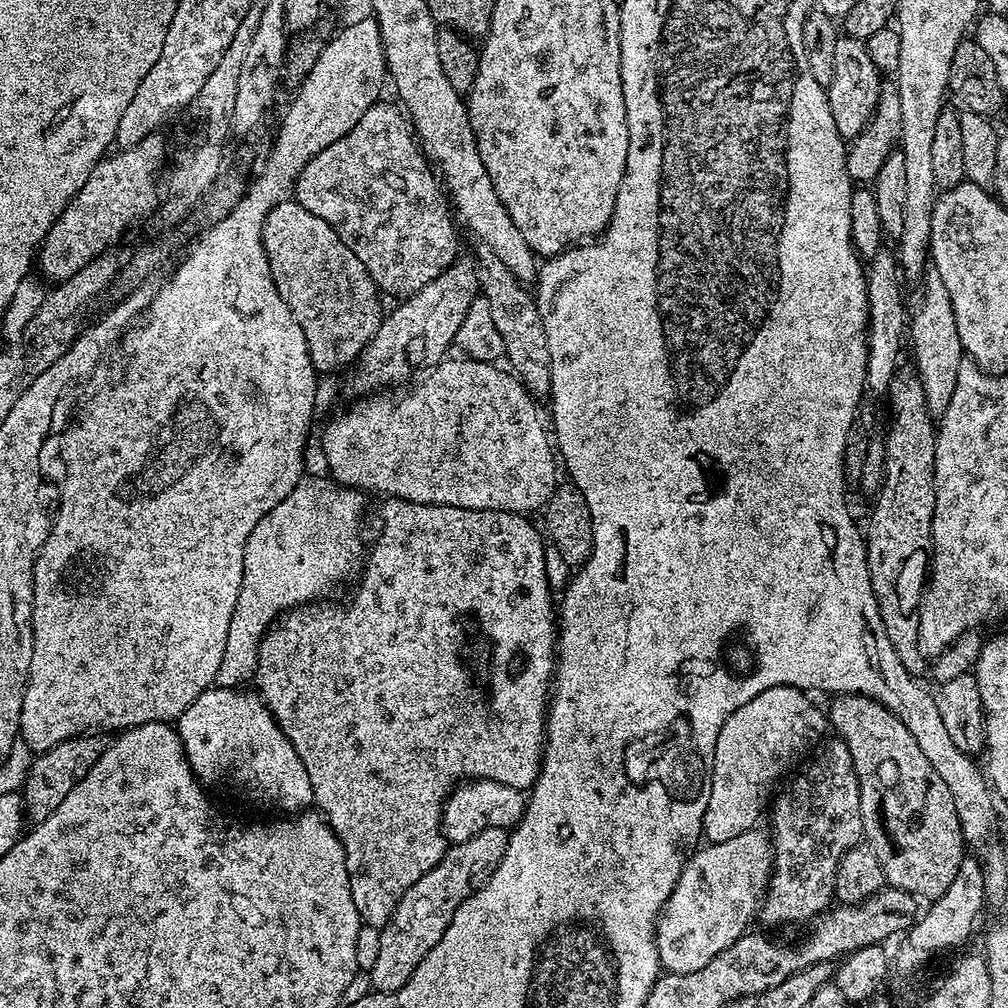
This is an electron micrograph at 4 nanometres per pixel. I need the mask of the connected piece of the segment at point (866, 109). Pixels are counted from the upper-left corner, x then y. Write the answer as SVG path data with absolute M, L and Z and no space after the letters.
M841 35L836 42L836 58L832 62L832 81L826 86L826 101L836 132L845 141L852 141L861 132L880 97L881 73L869 59L865 41L855 35Z

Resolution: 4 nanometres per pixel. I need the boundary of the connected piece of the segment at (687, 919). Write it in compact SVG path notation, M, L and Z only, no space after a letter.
M759 831L743 832L738 834L738 838L730 838L730 842L718 842L717 844L708 844L704 846L701 852L696 852L687 857L684 861L684 869L680 871L674 890L668 895L668 900L665 901L664 907L660 909L659 915L654 923L654 952L658 957L658 964L665 973L674 976L685 976L694 970L702 970L702 966L706 966L718 954L722 954L722 950L729 948L739 936L745 935L749 931L748 922L752 916L757 913L758 905L761 903L762 897L768 887L768 878L770 875L771 857L770 848L767 843L760 841Z

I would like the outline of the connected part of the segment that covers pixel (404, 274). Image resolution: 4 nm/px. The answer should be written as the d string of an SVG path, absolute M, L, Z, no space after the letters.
M384 103L371 104L347 134L326 146L322 154L300 171L294 185L294 200L334 229L337 241L358 260L368 279L383 295L385 292L388 296L405 298L421 290L453 263L454 220L433 169L414 143L405 113L396 104L397 109Z

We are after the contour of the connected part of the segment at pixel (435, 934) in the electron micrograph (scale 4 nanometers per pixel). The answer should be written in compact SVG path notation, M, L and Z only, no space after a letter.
M487 828L461 844L453 844L430 871L422 874L396 904L387 924L379 929L379 940L371 957L372 984L377 993L396 992L414 974L426 954L440 941L454 910L488 879L508 842L503 828Z

